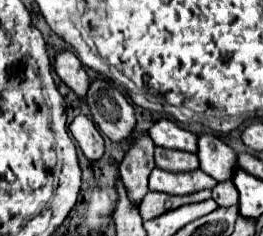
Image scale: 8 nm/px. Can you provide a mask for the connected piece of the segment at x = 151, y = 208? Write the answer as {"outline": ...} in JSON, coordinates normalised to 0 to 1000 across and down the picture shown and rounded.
{"outline":[[[760,805],[738,822],[707,822],[707,831],[662,831],[662,822],[624,822],[624,814],[563,814],[540,856],[532,856],[532,907],[540,932],[563,924],[593,924],[608,907],[624,907],[631,890],[677,881],[692,864],[722,864],[722,856],[768,856],[806,822],[806,805]]]}

